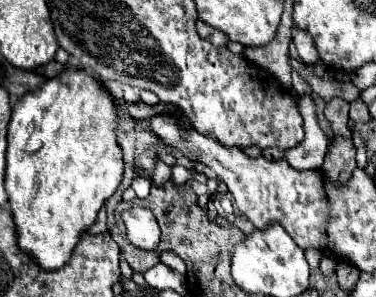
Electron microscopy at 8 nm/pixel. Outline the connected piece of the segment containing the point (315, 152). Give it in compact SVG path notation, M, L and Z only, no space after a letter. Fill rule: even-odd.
M298 94L298 110L304 118L304 142L284 150L284 160L296 170L320 170L322 158L328 150L328 138L316 120L316 104L310 94Z

